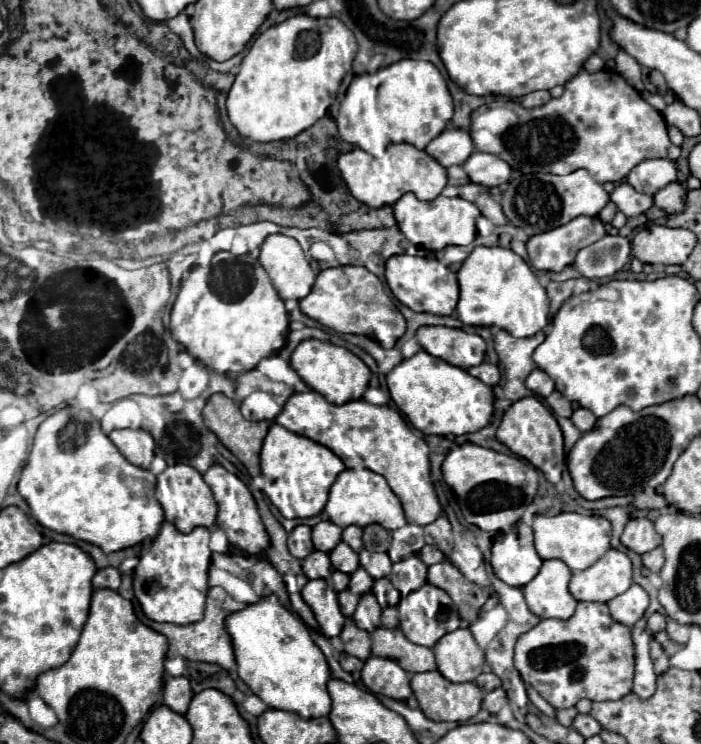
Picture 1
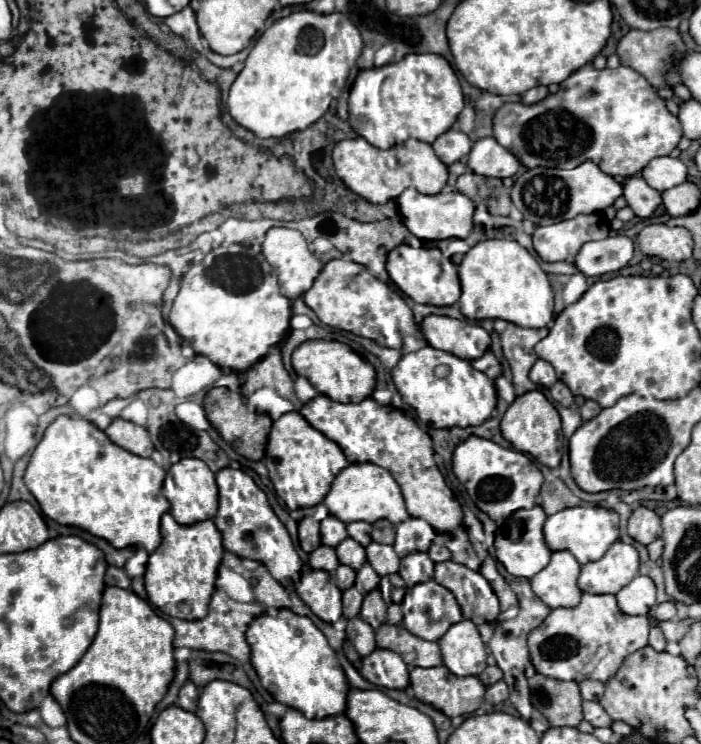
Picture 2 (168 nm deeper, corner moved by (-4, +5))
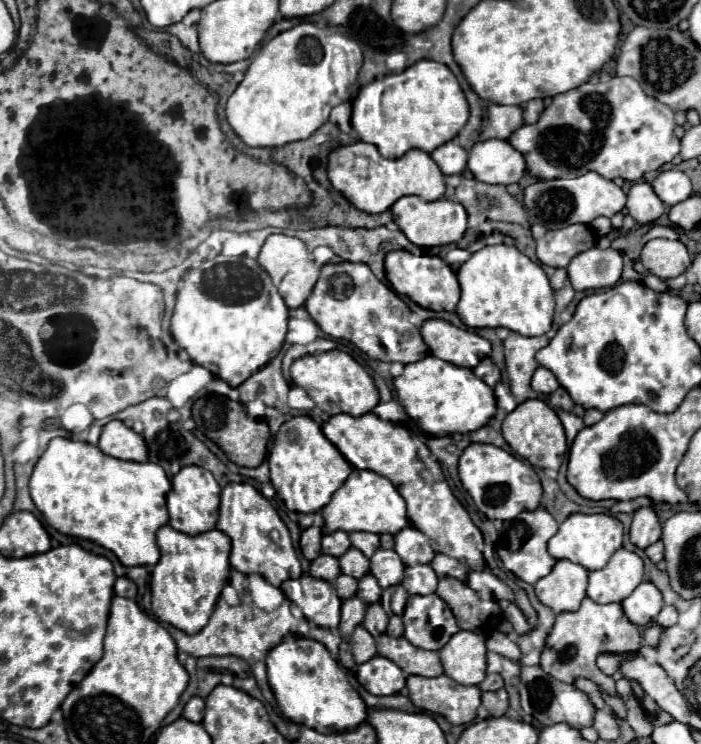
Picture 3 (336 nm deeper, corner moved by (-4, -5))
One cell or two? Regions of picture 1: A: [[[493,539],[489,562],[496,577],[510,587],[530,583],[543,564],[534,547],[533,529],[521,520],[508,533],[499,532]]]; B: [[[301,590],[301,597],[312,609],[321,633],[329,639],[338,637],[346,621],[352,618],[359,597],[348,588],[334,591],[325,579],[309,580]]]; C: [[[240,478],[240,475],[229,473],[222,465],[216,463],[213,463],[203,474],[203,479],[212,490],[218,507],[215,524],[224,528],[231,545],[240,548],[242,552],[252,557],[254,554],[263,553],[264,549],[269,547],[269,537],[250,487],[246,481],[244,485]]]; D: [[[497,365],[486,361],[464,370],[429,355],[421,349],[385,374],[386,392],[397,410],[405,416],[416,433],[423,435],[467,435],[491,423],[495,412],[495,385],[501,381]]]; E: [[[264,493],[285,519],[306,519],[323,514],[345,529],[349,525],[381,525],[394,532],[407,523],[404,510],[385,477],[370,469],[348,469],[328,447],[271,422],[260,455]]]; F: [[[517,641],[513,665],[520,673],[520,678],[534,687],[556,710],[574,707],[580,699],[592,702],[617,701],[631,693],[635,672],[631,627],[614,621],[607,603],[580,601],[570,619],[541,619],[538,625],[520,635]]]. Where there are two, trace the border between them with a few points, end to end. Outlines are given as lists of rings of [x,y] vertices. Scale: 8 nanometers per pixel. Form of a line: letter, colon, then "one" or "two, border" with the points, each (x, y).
A: one
B: two, border (337, 592), (336, 597), (339, 609), (347, 619)
C: one
D: two, border (467, 370), (479, 379), (492, 388)
E: two, border (347, 468), (329, 487), (327, 501), (323, 506), (322, 512)
F: one

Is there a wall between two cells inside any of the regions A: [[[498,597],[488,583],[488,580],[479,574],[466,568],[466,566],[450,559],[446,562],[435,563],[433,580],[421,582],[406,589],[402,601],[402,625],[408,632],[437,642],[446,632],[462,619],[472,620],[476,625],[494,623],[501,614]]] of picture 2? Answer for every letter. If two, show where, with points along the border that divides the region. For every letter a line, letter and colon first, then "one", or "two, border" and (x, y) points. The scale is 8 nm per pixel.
A: two, border (433, 580), (443, 585), (453, 595), (463, 618)

